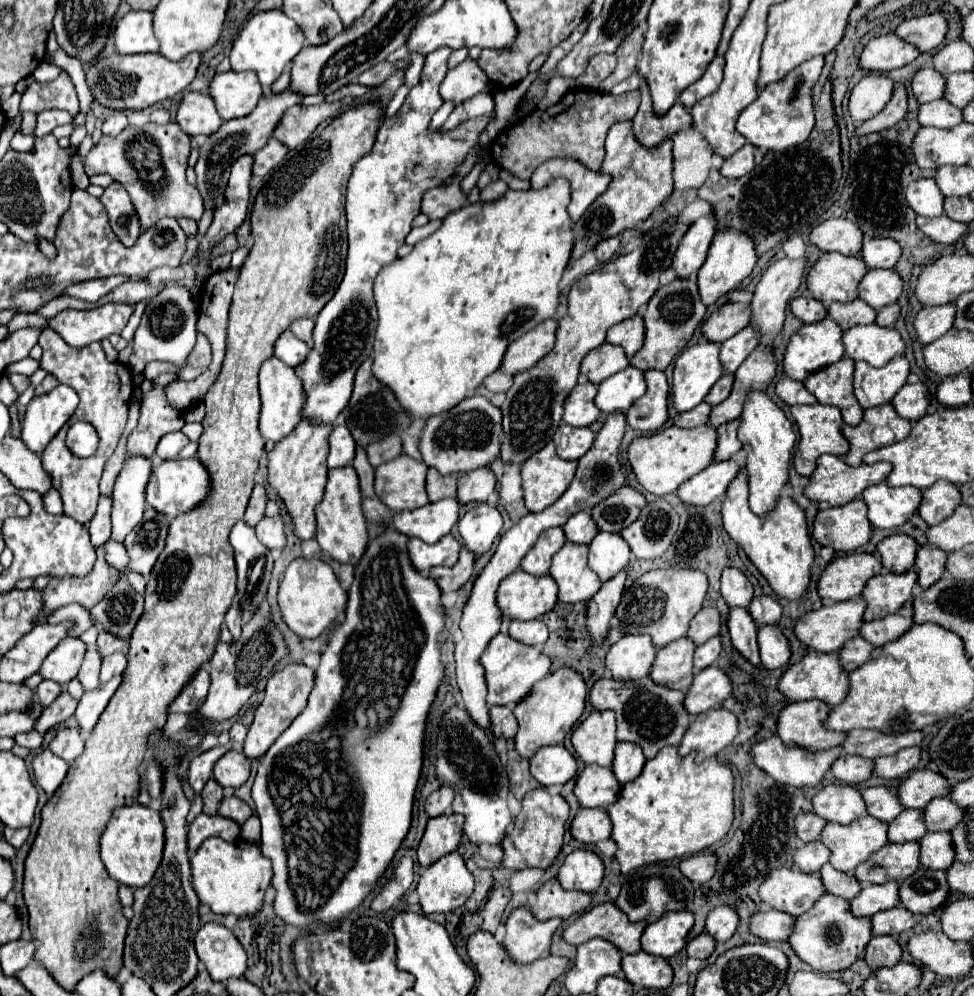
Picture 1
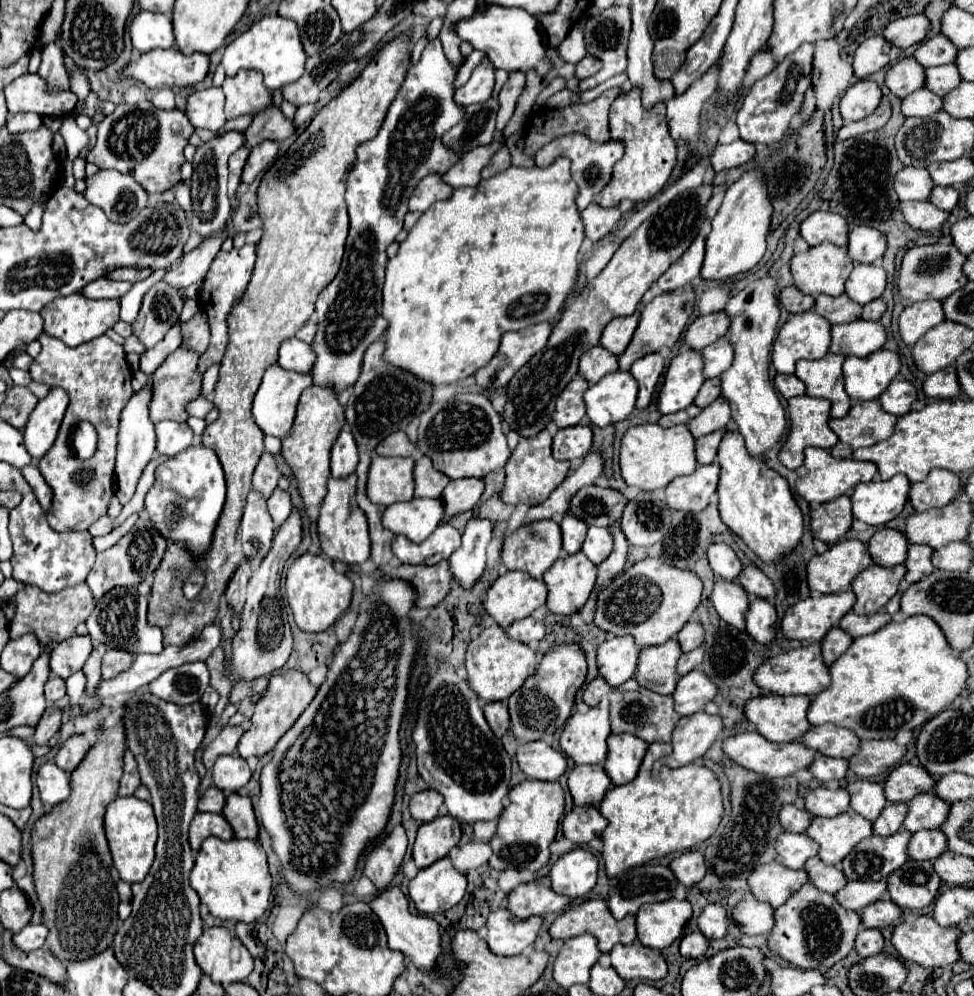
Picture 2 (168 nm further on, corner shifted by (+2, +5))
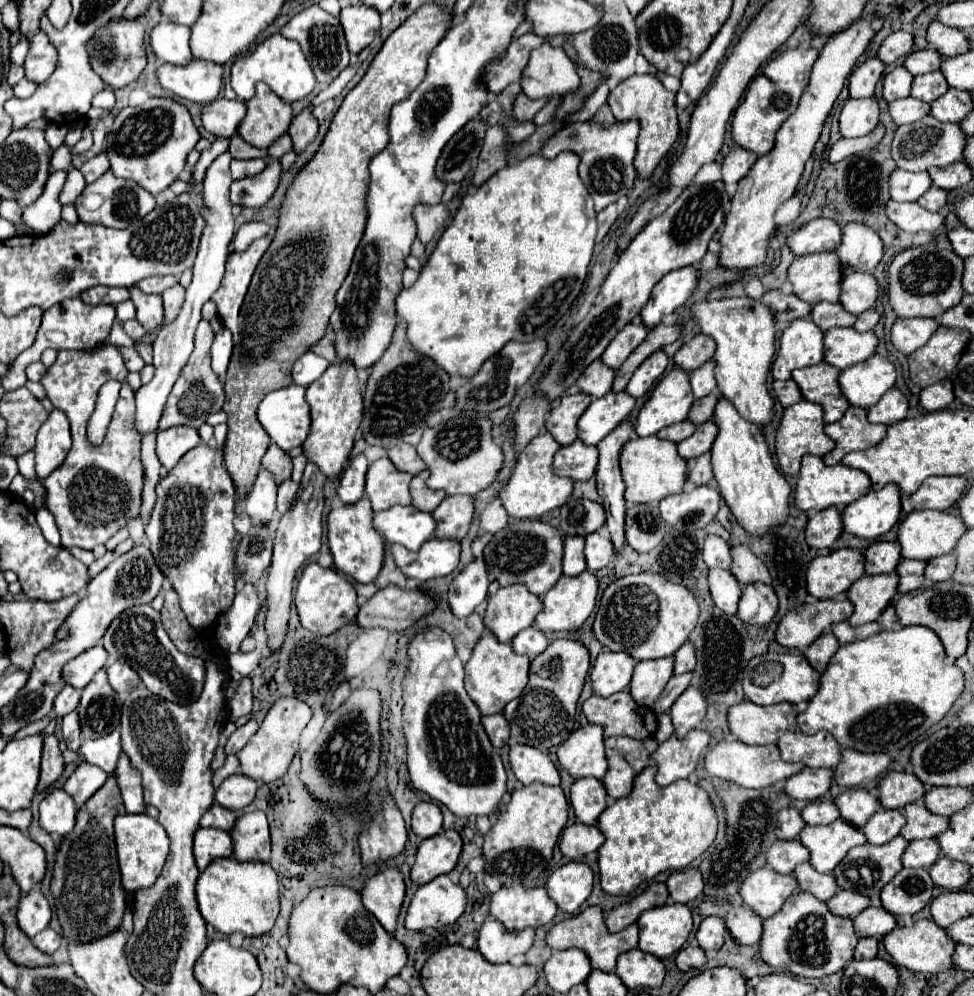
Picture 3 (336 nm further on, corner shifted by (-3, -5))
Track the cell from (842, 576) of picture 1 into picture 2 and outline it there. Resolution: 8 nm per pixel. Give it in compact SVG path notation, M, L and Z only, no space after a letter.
M841 539L835 545L831 545L825 553L821 555L813 555L811 561L807 563L807 583L811 591L817 593L839 593L851 587L853 577L857 577L865 567L871 565L871 557L869 551L865 547L865 543L857 541L857 539Z

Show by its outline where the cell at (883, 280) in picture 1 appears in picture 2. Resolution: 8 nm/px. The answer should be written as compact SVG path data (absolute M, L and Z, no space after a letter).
M857 265L845 281L845 293L859 305L879 299L887 285L887 273L881 265Z

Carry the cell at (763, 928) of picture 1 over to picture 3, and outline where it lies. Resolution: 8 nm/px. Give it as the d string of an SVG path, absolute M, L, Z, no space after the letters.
M732 907L726 915L726 927L730 935L736 939L740 945L756 945L760 943L762 937L762 917L758 917L752 909L742 907Z

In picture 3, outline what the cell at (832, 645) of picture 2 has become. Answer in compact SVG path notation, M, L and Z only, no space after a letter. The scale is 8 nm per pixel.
M826 631L826 633L822 633L822 637L818 637L818 641L814 641L814 643L804 651L804 657L808 659L808 663L810 663L816 671L824 673L824 671L826 671L826 665L830 663L830 659L832 659L834 653L838 651L838 647L840 647L840 643L838 643L838 639L834 637L834 633L832 633L832 631Z

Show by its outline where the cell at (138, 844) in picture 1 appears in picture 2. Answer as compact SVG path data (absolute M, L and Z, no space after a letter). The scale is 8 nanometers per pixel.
M117 797L109 803L105 813L105 833L109 841L109 849L113 855L113 863L127 883L143 881L151 869L155 857L155 841L157 841L157 821L153 815L153 807L149 801L141 801L137 797Z

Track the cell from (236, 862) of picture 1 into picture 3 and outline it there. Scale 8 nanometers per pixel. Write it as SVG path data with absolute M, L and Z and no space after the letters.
M220 857L212 861L198 877L196 883L196 901L202 917L214 929L230 935L234 931L244 933L246 937L258 937L272 929L278 909L278 877L276 871L262 861L236 861L234 857Z

